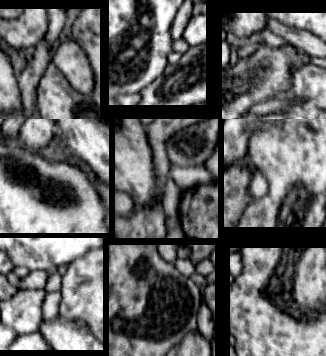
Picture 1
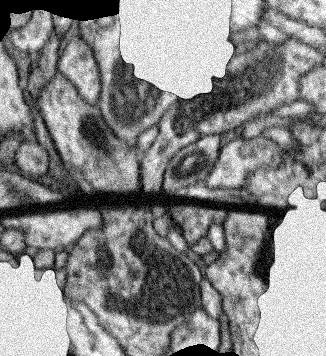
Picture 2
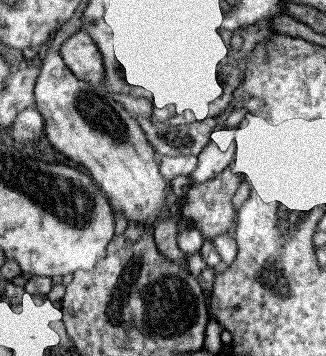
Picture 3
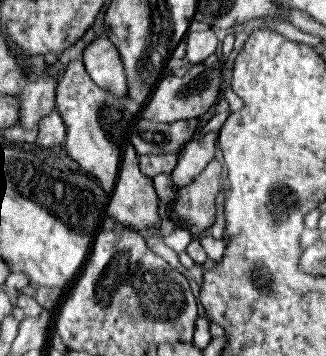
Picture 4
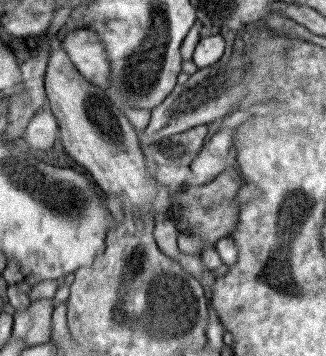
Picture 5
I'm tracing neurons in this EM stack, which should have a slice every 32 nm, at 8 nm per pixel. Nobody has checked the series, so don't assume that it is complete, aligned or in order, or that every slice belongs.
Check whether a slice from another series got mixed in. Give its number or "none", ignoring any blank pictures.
none

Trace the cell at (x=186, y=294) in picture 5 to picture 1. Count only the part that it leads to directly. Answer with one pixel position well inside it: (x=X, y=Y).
(x=137, y=309)

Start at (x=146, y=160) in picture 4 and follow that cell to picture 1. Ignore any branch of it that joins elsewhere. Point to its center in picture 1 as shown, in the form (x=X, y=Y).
(x=186, y=177)

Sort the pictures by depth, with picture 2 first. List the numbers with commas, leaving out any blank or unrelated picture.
2, 1, 5, 3, 4

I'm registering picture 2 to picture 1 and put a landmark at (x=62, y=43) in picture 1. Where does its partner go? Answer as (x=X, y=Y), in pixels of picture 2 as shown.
(x=70, y=44)

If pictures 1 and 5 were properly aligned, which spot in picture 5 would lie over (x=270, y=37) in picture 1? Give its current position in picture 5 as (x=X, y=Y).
(x=269, y=17)

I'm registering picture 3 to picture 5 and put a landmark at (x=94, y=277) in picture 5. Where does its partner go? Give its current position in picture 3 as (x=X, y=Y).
(x=92, y=280)

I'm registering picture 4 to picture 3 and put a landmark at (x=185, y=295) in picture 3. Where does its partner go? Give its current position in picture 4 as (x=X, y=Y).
(x=173, y=285)

